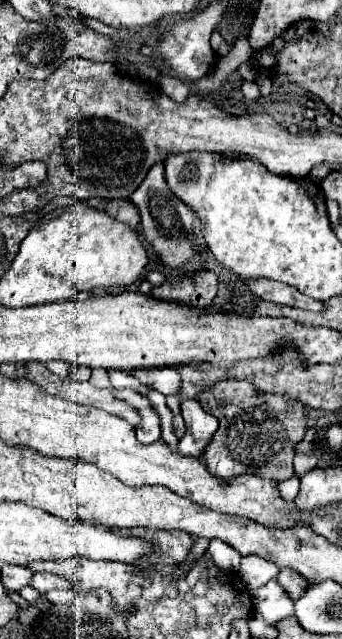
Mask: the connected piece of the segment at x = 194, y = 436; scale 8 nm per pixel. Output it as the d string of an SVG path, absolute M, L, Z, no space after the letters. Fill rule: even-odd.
M182 399L182 417L186 421L186 435L178 443L178 451L202 459L202 449L208 447L210 437L218 429L218 419L204 411L196 399Z

